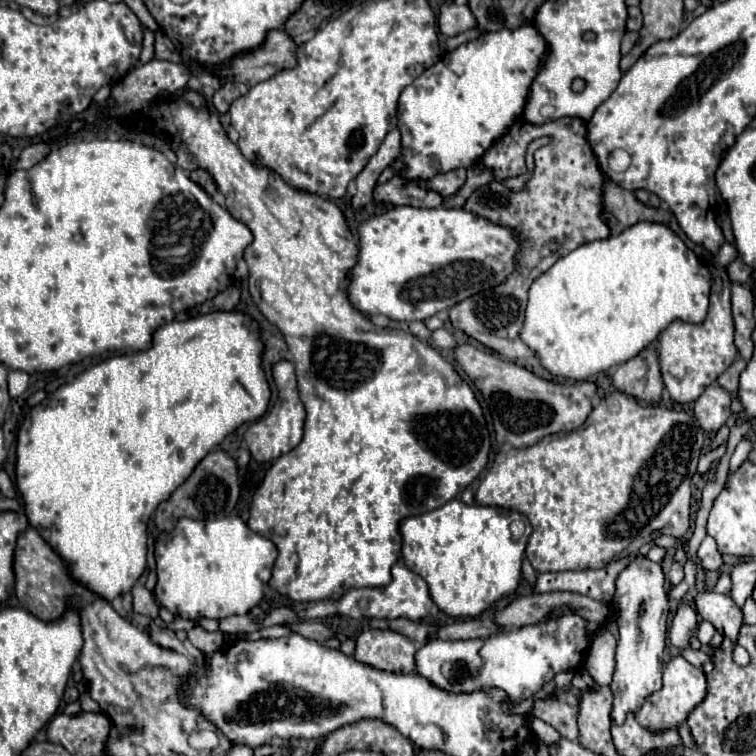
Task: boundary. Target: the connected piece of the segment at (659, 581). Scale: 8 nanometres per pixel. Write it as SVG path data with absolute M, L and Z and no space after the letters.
M635 558L617 578L617 592L613 596L613 606L619 612L619 642L617 642L617 668L613 674L613 722L625 722L627 712L641 708L641 700L661 688L663 670L663 648L665 648L665 620L669 614L665 576L657 562L647 558Z

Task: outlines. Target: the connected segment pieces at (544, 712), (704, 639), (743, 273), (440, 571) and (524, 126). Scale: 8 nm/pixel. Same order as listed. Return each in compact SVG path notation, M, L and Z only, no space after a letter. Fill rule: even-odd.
M563 690L549 700L541 700L541 704L533 704L531 712L531 716L541 718L567 740L577 740L579 736L577 714L579 714L579 696L569 690Z
M701 620L701 622L699 622L699 628L697 628L697 638L699 638L699 642L701 642L703 646L707 646L707 644L711 642L713 634L715 634L713 624L707 622L707 620Z
M737 258L737 260L733 260L733 262L727 266L727 276L729 276L729 280L737 280L737 282L743 284L743 282L749 280L751 268L745 266L745 264Z
M459 498L449 500L441 508L435 508L431 512L425 512L421 516L409 516L401 520L399 532L403 538L403 560L405 566L413 572L417 572L425 582L429 584L429 592L433 596L433 602L449 616L453 618L473 618L485 612L495 600L511 594L518 587L522 579L522 561L524 558L527 540L531 535L531 526L525 516L517 512L501 512L505 508L497 506L479 506L479 504L465 504ZM521 518L527 524L523 536L519 540L513 540L513 534L509 530L511 520Z
M523 116L515 118L507 132L499 136L479 160L483 168L493 172L495 180L483 188L477 188L463 206L467 212L513 230L515 238L521 242L521 248L515 260L515 270L505 278L505 282L451 306L449 320L455 328L463 330L483 346L509 360L533 356L533 350L529 350L519 338L529 284L533 284L541 272L549 270L573 248L585 242L609 238L611 230L601 218L601 186L605 176L599 170L597 158L593 156L585 134L587 128L581 118L559 118L541 126L527 122ZM541 136L549 136L551 142L535 152L535 170L529 182L519 192L505 188L505 178L513 178L519 176L519 172L525 172L525 148L533 138Z

